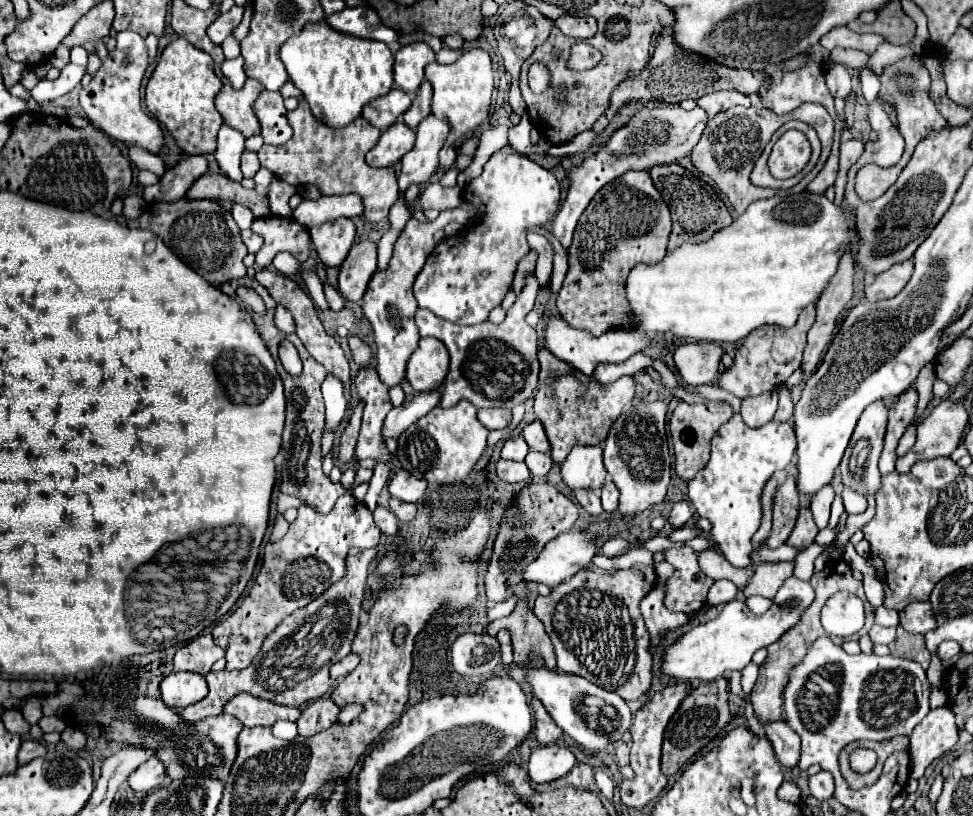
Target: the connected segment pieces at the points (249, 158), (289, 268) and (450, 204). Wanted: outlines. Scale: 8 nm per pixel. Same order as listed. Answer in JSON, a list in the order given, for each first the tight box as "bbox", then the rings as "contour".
[{"bbox":[242,151,260,177],"contour":[[[244,151],[242,153],[242,173],[244,173],[244,177],[254,177],[258,169],[260,169],[258,155],[252,153],[252,151]]]},{"bbox":[272,253,300,275],"contour":[[[278,253],[276,257],[274,257],[274,263],[272,263],[280,273],[284,273],[284,275],[296,275],[296,273],[300,273],[300,261],[294,257],[294,255],[290,255],[290,253]]]},{"bbox":[420,181,462,211],"contour":[[[436,181],[426,185],[426,189],[420,195],[420,203],[422,209],[438,209],[438,211],[454,209],[462,203],[462,189],[458,185],[442,187],[442,183]]]}]

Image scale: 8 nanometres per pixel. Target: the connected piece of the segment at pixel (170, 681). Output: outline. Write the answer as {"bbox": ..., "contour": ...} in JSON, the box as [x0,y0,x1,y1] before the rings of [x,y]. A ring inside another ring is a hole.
{"bbox":[162,673,206,709],"contour":[[[170,673],[162,683],[162,701],[168,707],[184,709],[206,697],[206,679],[198,673]]]}

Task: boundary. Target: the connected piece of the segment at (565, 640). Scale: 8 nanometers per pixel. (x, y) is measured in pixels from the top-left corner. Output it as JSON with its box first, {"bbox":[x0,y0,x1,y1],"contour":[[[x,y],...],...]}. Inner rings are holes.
{"bbox":[534,551,664,701],"contour":[[[664,551],[654,553],[652,565],[632,565],[612,577],[578,573],[554,587],[548,597],[536,597],[534,615],[544,623],[554,643],[560,671],[582,675],[602,689],[618,693],[624,701],[634,701],[650,689],[652,659],[638,605],[656,585],[654,565],[660,561],[664,561]]]}

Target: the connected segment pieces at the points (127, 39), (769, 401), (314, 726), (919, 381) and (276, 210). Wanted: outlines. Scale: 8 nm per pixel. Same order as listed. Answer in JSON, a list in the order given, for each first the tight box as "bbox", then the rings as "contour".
[{"bbox":[80,31,164,153],"contour":[[[122,31],[116,37],[116,49],[108,53],[102,67],[92,75],[92,81],[80,91],[80,107],[84,115],[94,123],[96,129],[104,131],[112,141],[126,147],[136,145],[150,153],[160,153],[164,147],[164,131],[160,123],[142,111],[140,103],[140,83],[148,67],[146,43],[140,35],[132,31]]]},{"bbox":[740,393,778,425],"contour":[[[762,393],[758,397],[744,397],[740,405],[740,415],[746,425],[766,425],[778,405],[778,393]]]},{"bbox":[298,695,340,737],"contour":[[[326,695],[318,701],[312,701],[304,707],[298,723],[298,735],[300,737],[312,737],[314,733],[320,733],[322,729],[328,729],[332,723],[336,723],[340,707],[332,703],[332,699]]]},{"bbox":[914,363,936,418],"contour":[[[927,363],[918,374],[918,377],[914,383],[916,390],[919,395],[919,400],[917,404],[917,414],[916,417],[919,418],[925,411],[927,405],[933,398],[933,383],[936,379],[934,363]]]},{"bbox":[268,179,296,217],"contour":[[[274,179],[270,189],[268,189],[268,201],[270,201],[270,209],[274,215],[278,217],[290,217],[292,209],[288,205],[288,199],[296,193],[296,189],[280,179]]]}]

